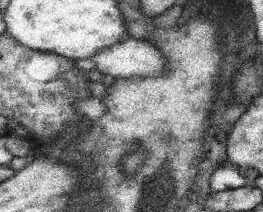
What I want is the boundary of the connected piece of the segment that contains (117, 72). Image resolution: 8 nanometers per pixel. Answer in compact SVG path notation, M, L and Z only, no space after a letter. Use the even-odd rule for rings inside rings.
M127 37L126 41L101 49L90 57L93 67L113 78L158 77L167 65L148 41Z

